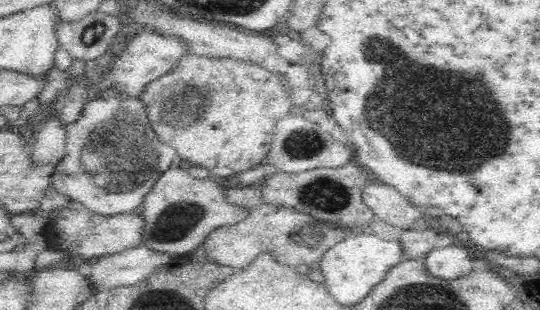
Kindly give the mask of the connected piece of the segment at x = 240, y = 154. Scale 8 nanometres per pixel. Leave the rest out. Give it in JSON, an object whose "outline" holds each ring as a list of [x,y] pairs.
{"outline":[[[186,54],[170,73],[150,81],[140,98],[160,142],[166,143],[177,152],[178,161],[206,168],[211,177],[228,178],[264,163],[272,149],[277,121],[290,114],[294,106],[288,95],[288,89],[284,89],[282,85],[282,75],[278,73],[270,73],[240,59],[236,61],[226,57]]]}

